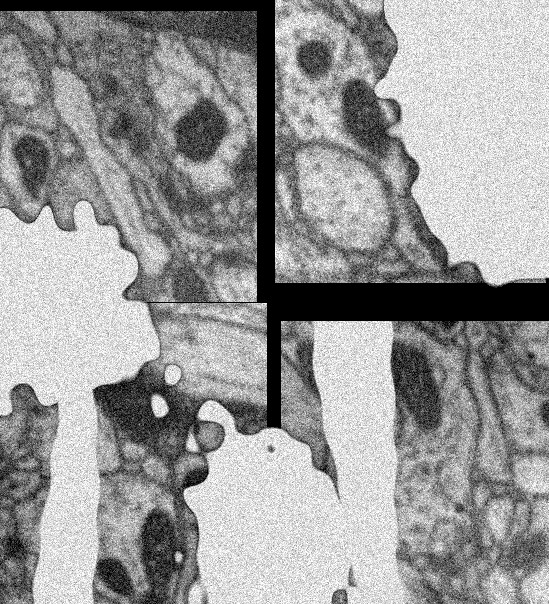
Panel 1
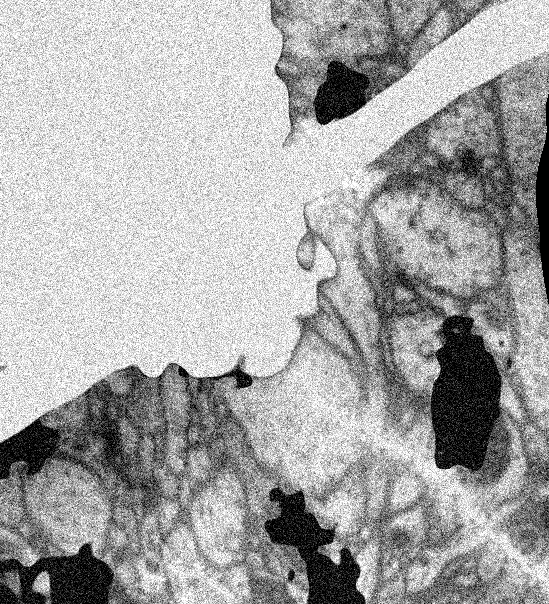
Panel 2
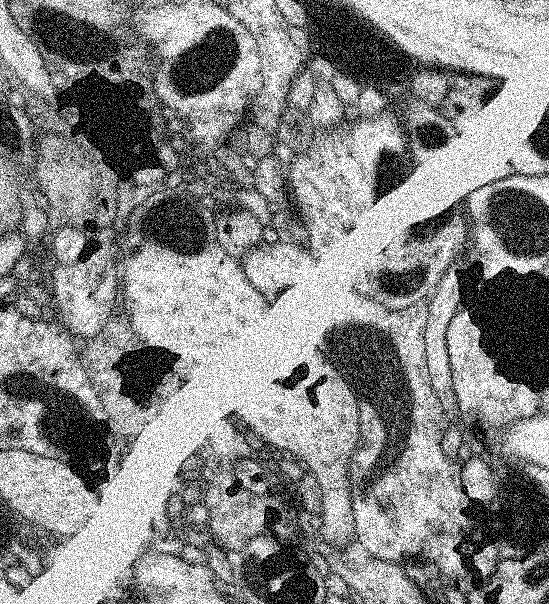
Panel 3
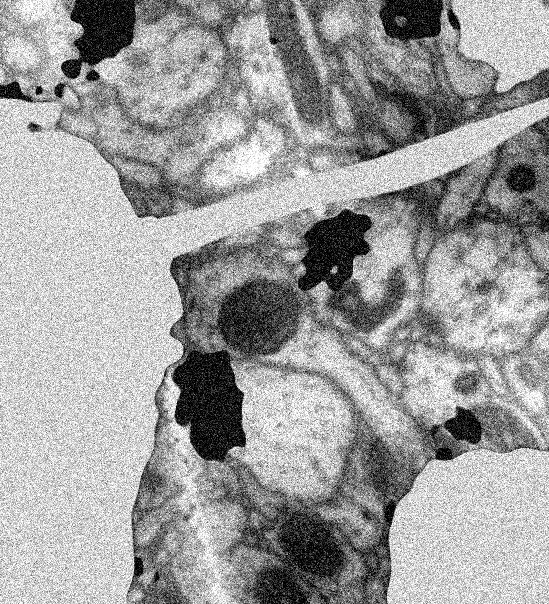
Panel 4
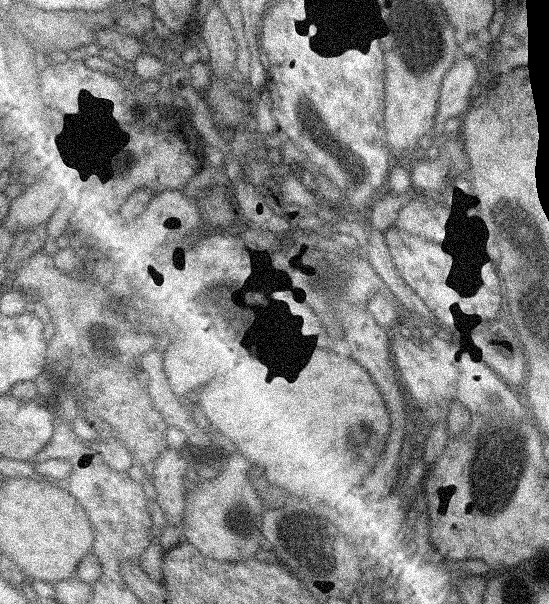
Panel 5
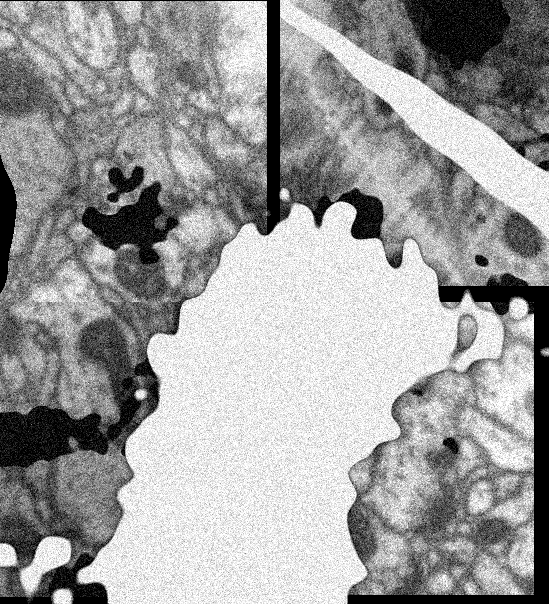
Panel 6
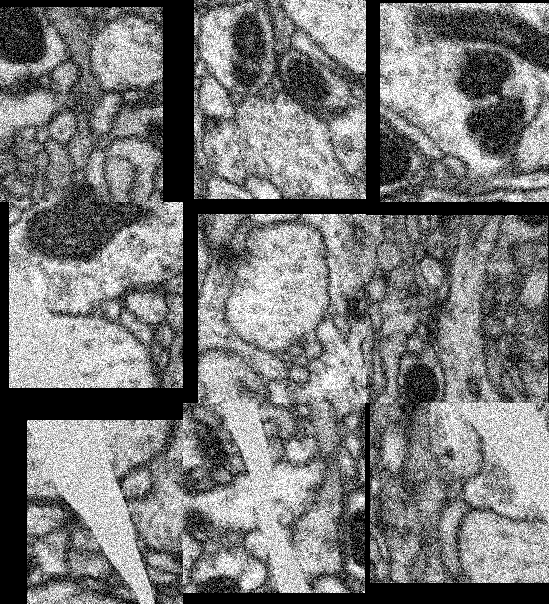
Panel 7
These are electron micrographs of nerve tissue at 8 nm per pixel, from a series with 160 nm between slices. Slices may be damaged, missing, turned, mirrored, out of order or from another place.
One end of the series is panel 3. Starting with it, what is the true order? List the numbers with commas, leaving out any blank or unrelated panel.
3, 1, 6, 4, 2, 5, 7

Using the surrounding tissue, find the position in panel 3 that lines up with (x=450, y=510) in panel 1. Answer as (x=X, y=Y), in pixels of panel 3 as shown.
(x=429, y=494)

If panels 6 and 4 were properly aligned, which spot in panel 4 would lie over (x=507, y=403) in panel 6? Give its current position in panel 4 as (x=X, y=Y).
(x=437, y=404)

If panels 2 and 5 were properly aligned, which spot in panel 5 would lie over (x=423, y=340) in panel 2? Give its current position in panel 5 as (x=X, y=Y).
(x=435, y=367)

